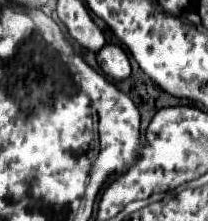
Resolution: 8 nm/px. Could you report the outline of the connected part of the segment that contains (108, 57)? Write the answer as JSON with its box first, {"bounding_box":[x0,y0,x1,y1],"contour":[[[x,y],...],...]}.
{"bounding_box":[97,44,131,80],"contour":[[[105,44],[99,52],[97,52],[97,62],[101,66],[101,70],[115,78],[115,80],[125,80],[131,74],[131,66],[129,66],[129,58],[123,52],[121,46],[117,44]]]}

